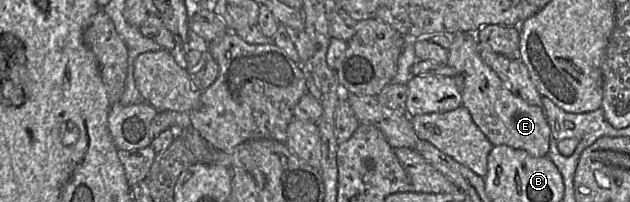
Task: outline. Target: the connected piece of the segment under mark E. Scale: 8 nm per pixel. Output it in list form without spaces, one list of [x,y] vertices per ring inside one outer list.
[[[461,32],[452,36],[452,45],[447,64],[457,70],[464,78],[462,106],[468,109],[475,124],[493,146],[506,145],[524,150],[534,157],[547,156],[552,137],[543,108],[527,103],[510,91],[499,76],[481,58],[479,54],[479,41],[475,33]]]

